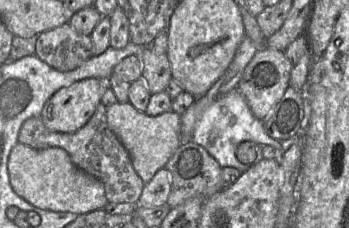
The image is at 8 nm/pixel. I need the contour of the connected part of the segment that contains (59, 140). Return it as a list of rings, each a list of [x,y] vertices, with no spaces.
[[[100,103],[88,122],[73,133],[51,131],[44,125],[40,115],[30,117],[25,120],[20,129],[18,142],[34,149],[50,147],[64,149],[79,169],[103,183],[109,204],[135,204],[140,198],[145,184],[134,170],[128,151],[108,126],[106,107]]]

